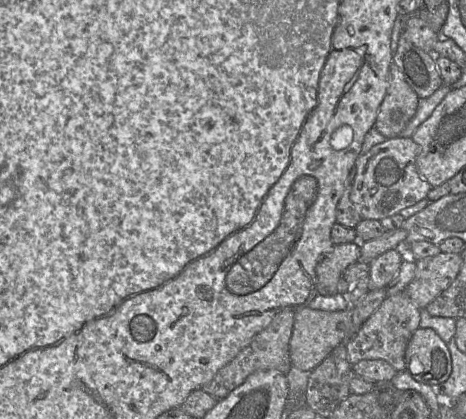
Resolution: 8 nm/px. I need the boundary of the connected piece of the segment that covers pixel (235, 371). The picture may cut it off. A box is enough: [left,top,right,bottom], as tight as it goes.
[202,310,296,400]

